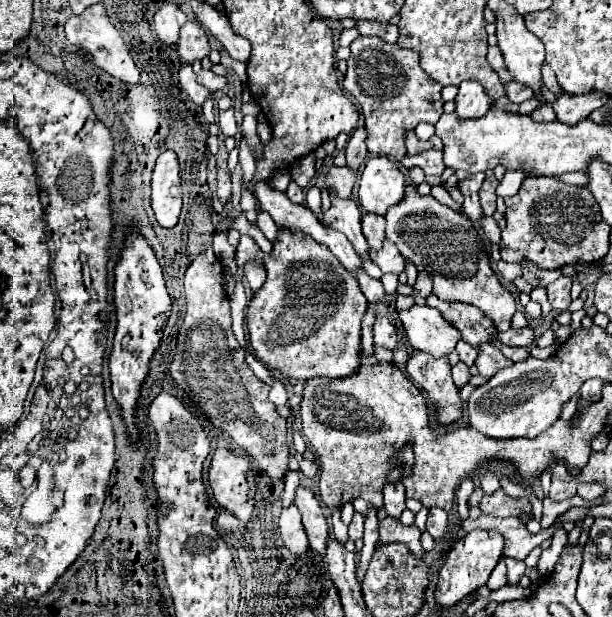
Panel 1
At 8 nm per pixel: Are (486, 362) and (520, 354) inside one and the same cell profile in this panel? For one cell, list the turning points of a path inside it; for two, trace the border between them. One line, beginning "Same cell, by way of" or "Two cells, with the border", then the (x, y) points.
Two cells, with the border (490, 343), (494, 344), (495, 348), (501, 350), (501, 352), (508, 358), (508, 360), (511, 360), (512, 362), (514, 362), (514, 364)

